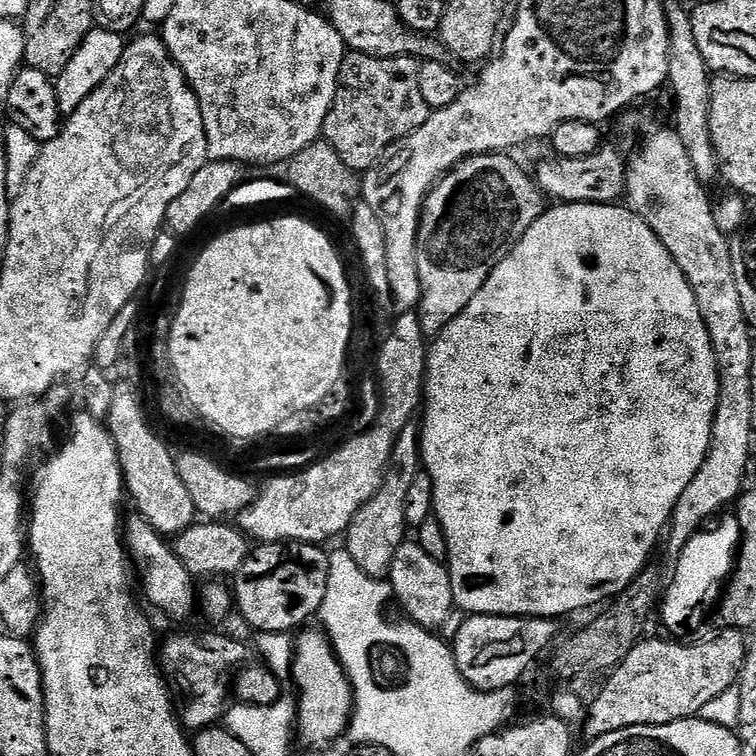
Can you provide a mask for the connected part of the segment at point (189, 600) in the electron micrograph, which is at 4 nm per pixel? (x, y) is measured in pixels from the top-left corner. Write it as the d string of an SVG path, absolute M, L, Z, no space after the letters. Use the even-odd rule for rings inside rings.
M133 514L129 520L127 517L126 547L142 584L144 580L144 592L148 595L148 600L154 607L161 608L172 620L188 620L195 612L198 612L198 588L192 585L194 577L191 570L183 564L183 560L179 553L176 552L175 547L144 516Z

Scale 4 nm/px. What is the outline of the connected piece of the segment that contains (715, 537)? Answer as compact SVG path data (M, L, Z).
M732 514L724 517L710 530L701 529L681 547L674 576L672 580L670 578L665 589L660 608L662 622L670 631L667 633L676 638L687 637L686 634L696 631L707 614L709 616L708 606L715 605L720 596L721 584L731 577L741 540L743 540L743 530L739 515Z

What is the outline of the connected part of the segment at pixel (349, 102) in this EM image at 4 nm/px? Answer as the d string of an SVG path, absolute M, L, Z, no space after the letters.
M353 51L345 55L344 69L340 72L340 88L324 123L322 136L338 149L352 168L371 169L390 145L418 130L418 126L422 126L431 118L434 110L422 96L420 65L421 61L410 55L373 56L371 52Z

